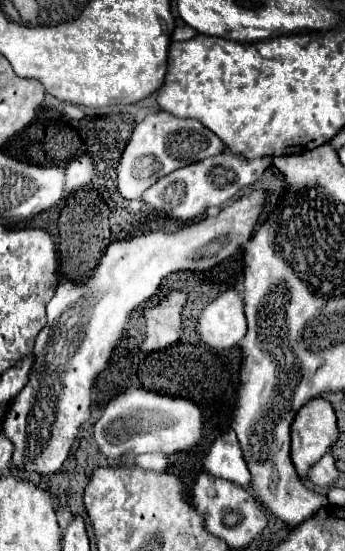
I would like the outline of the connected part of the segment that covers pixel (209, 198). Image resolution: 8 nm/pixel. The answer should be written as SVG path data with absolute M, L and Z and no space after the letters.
M222 153L222 155L192 163L190 167L170 173L166 179L160 179L154 187L150 187L150 191L146 191L146 195L142 199L148 205L152 205L154 209L166 213L168 217L182 219L182 221L196 219L196 217L204 215L206 209L226 203L242 187L254 183L270 163L272 163L270 157L260 157L260 159L248 161L246 157L238 157L234 153Z

